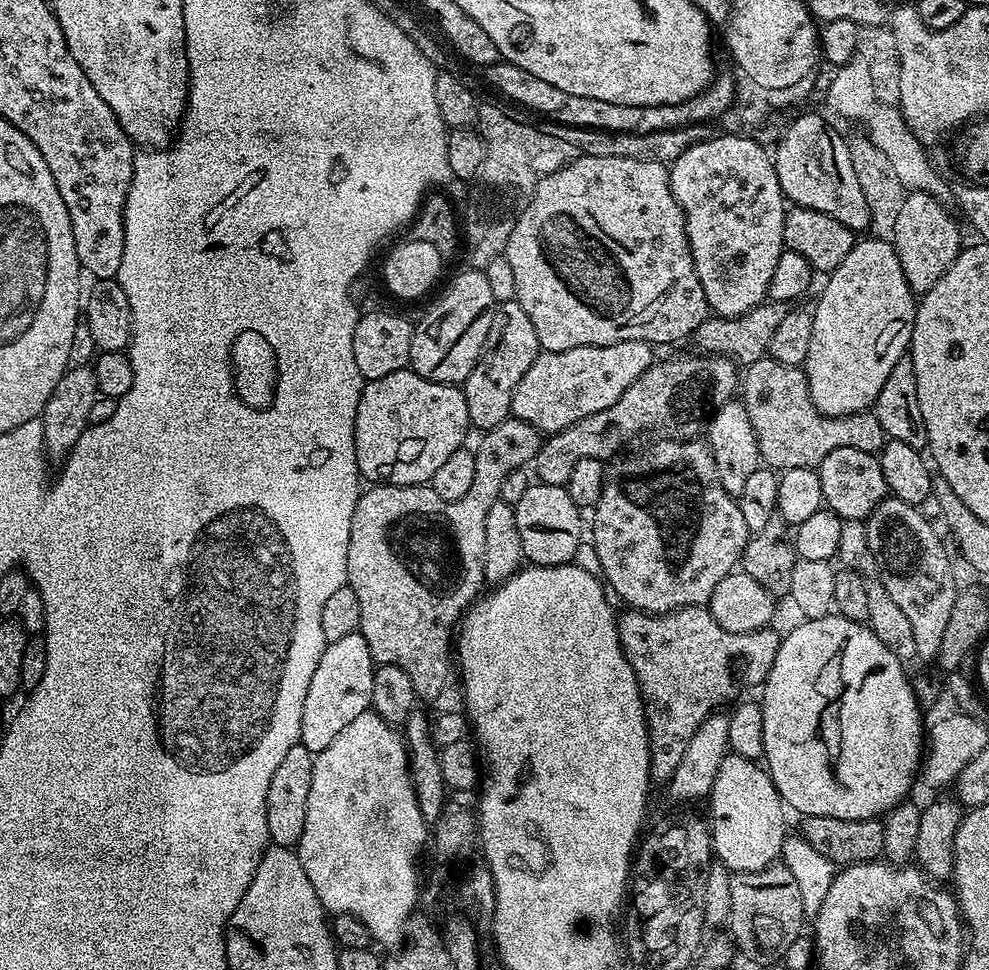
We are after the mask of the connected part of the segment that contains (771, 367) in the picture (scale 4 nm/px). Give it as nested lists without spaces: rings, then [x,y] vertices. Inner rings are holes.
[[[767,354],[758,358],[758,362],[749,364],[743,369],[742,403],[750,418],[750,426],[754,426],[754,438],[758,438],[761,461],[773,470],[817,469],[822,460],[826,458],[826,454],[829,454],[830,450],[834,450],[835,447],[853,447],[875,454],[884,447],[886,437],[875,411],[855,412],[849,416],[822,415],[810,398],[808,379],[803,367],[786,366],[782,362],[773,360]]]

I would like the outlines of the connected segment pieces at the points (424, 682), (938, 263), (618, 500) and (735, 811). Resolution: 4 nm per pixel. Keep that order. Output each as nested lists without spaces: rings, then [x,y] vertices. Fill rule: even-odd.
[[[509,418],[503,420],[498,426],[487,429],[483,433],[484,441],[481,442],[480,448],[475,449],[476,457],[474,458],[474,482],[466,494],[457,500],[443,500],[434,494],[430,486],[423,484],[407,484],[398,486],[397,484],[377,483],[369,490],[361,491],[354,518],[350,526],[350,546],[348,547],[348,578],[347,587],[354,590],[354,595],[358,597],[358,606],[362,606],[362,618],[360,619],[360,635],[366,638],[366,646],[370,646],[370,654],[377,665],[389,664],[398,666],[399,669],[406,672],[407,677],[413,683],[417,697],[423,700],[436,700],[444,692],[444,687],[448,684],[448,671],[454,668],[454,633],[465,612],[472,607],[474,601],[481,595],[480,587],[486,584],[484,578],[484,555],[486,554],[486,514],[490,506],[500,499],[502,484],[508,478],[512,471],[523,469],[525,465],[535,458],[536,452],[540,449],[542,433],[534,426],[526,422]]]
[[[909,191],[895,219],[890,243],[898,254],[898,262],[902,262],[902,274],[906,274],[906,282],[913,293],[928,292],[934,282],[938,282],[938,278],[950,270],[962,250],[960,228],[944,208],[947,208],[945,201],[936,200],[928,192]]]
[[[660,438],[655,442],[657,444],[653,448],[646,449],[645,452],[636,452],[633,456],[628,456],[629,454],[621,455],[607,465],[604,473],[603,491],[601,491],[596,507],[591,513],[591,516],[593,516],[590,541],[596,547],[598,562],[601,563],[599,575],[606,581],[607,587],[613,593],[616,591],[628,603],[627,607],[629,609],[659,614],[673,612],[679,608],[699,608],[707,605],[710,594],[714,594],[714,586],[718,586],[718,582],[722,582],[722,578],[726,578],[726,574],[733,572],[737,565],[741,563],[744,547],[748,544],[750,533],[746,521],[742,519],[742,510],[737,497],[731,496],[722,486],[722,482],[718,478],[718,470],[714,466],[712,452],[703,439],[693,438],[682,441]]]
[[[731,754],[725,756],[722,766],[718,766],[718,778],[714,778],[707,804],[712,815],[712,851],[715,859],[724,863],[732,874],[757,872],[781,859],[780,851],[786,835],[786,805],[767,771],[757,761]]]

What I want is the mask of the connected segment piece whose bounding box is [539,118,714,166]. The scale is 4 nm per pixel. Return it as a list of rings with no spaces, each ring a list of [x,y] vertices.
[[[548,118],[539,125],[542,134],[554,134],[554,138],[562,138],[570,142],[570,146],[577,148],[580,154],[585,156],[597,156],[598,158],[639,158],[641,162],[662,162],[669,166],[690,146],[694,146],[703,140],[711,140],[714,132],[708,128],[707,123],[688,124],[676,129],[662,130],[658,133],[622,133],[608,132],[600,128],[575,128],[572,125],[561,124],[555,119]]]

